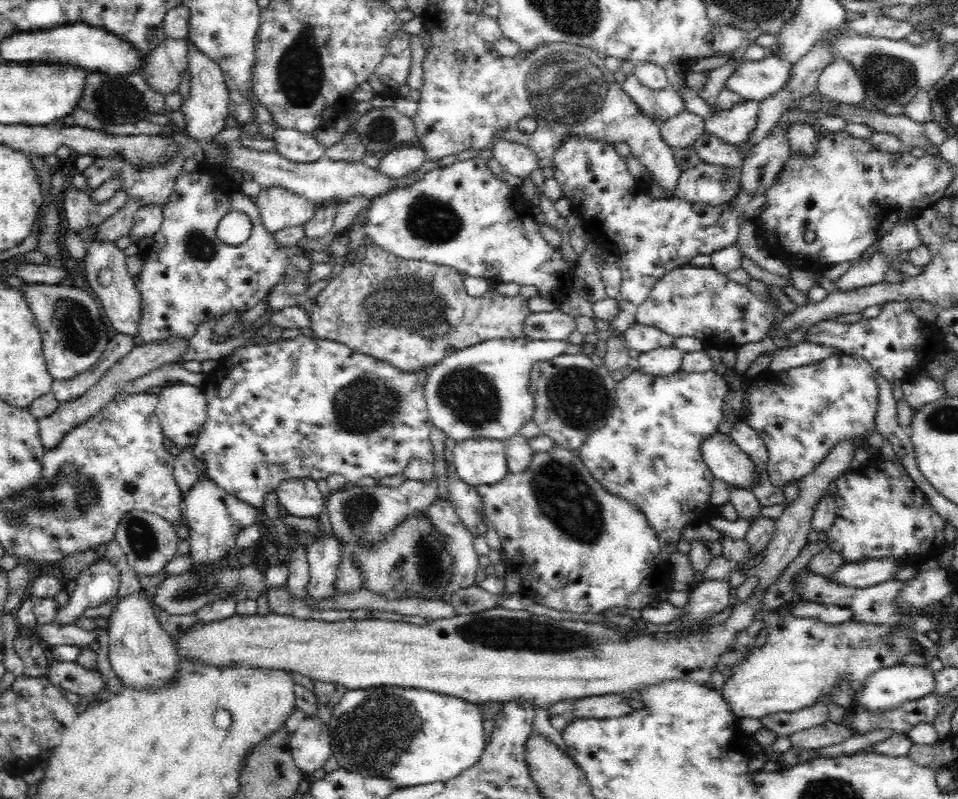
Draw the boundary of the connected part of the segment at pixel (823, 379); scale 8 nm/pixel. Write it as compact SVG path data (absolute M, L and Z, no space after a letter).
M860 355L831 356L820 362L791 368L790 378L794 382L792 390L786 390L776 384L774 374L760 376L752 380L754 384L747 390L746 423L754 430L768 449L767 471L772 484L785 487L787 484L800 481L807 474L816 470L834 446L846 440L866 441L876 427L876 415L879 405L879 386L875 379L875 370Z

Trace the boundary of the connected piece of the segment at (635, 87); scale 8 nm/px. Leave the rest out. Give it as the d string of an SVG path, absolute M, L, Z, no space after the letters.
M633 73L626 76L622 89L637 104L642 114L649 116L657 124L663 124L668 118L685 110L682 98L667 85L663 90L652 90L642 85Z

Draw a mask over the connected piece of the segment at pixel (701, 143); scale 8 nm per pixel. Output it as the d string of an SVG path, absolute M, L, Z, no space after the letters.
M705 132L699 136L693 144L699 160L705 163L722 166L737 166L741 168L743 165L740 153L734 149L734 145L727 144L719 140L714 134Z

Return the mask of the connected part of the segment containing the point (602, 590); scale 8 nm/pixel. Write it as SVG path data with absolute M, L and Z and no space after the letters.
M555 444L552 451L534 453L527 470L518 475L508 474L502 479L501 482L494 485L479 485L475 490L478 492L485 515L492 522L492 526L494 526L494 530L501 540L501 548L512 559L514 571L521 576L522 592L529 595L536 604L542 604L542 606L552 608L552 610L562 610L562 612L572 612L574 614L600 614L600 612L606 612L614 606L641 610L658 602L660 593L669 589L670 582L667 577L670 571L670 563L668 557L662 553L662 547L655 530L649 525L641 510L630 505L628 501L622 498L610 495L595 480L590 471L580 461L578 452L561 448Z

